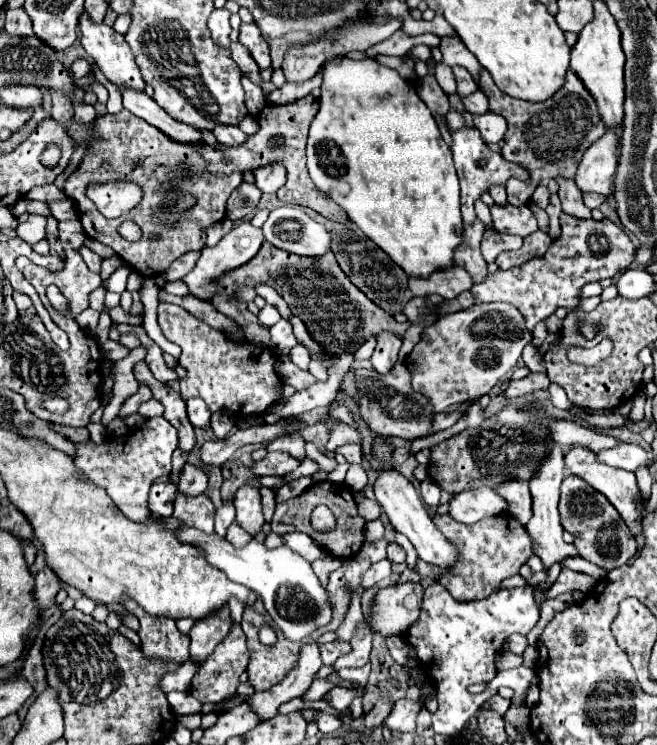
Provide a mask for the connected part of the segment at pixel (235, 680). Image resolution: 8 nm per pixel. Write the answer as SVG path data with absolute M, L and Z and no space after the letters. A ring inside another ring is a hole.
M234 625L230 635L216 645L216 651L212 651L212 655L206 659L206 663L200 667L200 671L194 675L192 685L190 685L190 693L200 701L200 703L220 703L222 699L234 697L236 695L236 687L240 683L240 675L246 671L250 659L250 651L246 647L246 637L242 633L240 625Z

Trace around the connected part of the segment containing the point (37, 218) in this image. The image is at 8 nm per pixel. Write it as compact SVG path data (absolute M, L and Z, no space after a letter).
M30 215L28 221L24 221L24 223L20 223L16 227L16 233L26 243L34 245L34 243L38 243L38 241L44 239L44 235L46 235L44 227L46 227L46 217L44 215Z

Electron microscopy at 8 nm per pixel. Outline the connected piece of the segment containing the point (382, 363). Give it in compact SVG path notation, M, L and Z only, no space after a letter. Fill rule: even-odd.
M380 333L380 341L376 343L374 355L372 355L372 365L378 373L386 373L390 371L396 361L398 361L398 351L402 347L402 341L398 341L396 335L388 335L388 333Z

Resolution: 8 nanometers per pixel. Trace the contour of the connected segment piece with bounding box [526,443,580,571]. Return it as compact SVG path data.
M550 443L552 451L550 457L546 457L538 469L538 473L530 479L530 493L534 499L534 515L530 519L530 523L526 525L526 531L532 539L532 551L534 555L538 555L542 559L544 569L548 571L554 563L564 563L564 559L568 557L580 557L574 545L564 543L562 539L562 525L560 525L560 515L558 515L558 499L560 499L560 483L564 479L564 453L556 443Z

